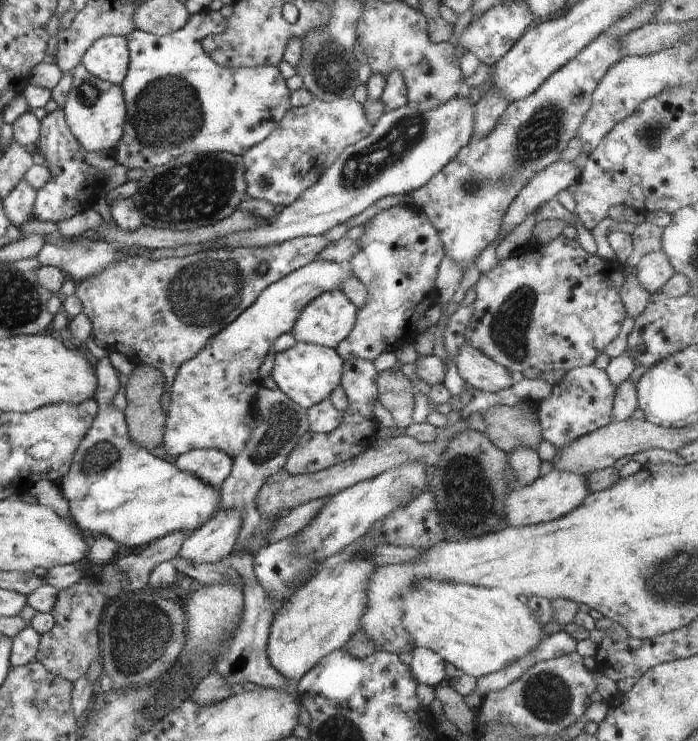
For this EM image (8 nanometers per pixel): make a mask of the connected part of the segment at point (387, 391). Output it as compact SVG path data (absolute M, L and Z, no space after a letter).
M398 365L378 373L377 400L388 410L396 427L406 429L414 423L412 418L415 408L414 391L414 384Z

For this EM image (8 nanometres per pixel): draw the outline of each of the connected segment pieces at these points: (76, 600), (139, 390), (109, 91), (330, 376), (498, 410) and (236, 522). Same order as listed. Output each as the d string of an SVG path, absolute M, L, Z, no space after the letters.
M87 580L58 592L50 613L55 621L54 627L49 633L40 634L39 650L34 660L52 675L62 676L72 684L78 681L86 674L90 664L101 657L97 629L107 601L101 588Z
M138 364L129 377L125 392L128 406L123 414L127 423L129 440L150 452L163 442L165 436L167 416L162 410L162 395L164 394L165 384L164 376L157 369L146 364Z
M81 63L74 68L72 89L62 110L68 129L86 151L111 153L123 136L126 123L123 89L120 85L89 75Z
M298 341L289 350L276 354L271 377L278 389L301 408L310 409L323 402L341 385L344 373L342 358L335 349Z
M525 402L492 405L482 415L490 442L508 456L521 447L537 451L543 442L538 418Z
M220 508L202 527L184 540L178 556L192 563L218 563L230 559L243 526L243 512Z

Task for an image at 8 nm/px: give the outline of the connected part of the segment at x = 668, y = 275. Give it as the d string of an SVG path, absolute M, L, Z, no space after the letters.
M662 250L646 254L635 263L635 276L638 283L648 293L661 293L676 273Z

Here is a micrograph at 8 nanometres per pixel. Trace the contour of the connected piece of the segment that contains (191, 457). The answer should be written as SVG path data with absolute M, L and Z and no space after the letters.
M193 449L178 457L175 466L180 471L194 474L203 482L209 483L214 487L221 487L221 485L226 481L226 478L231 474L233 458L230 457L226 452L219 449Z

